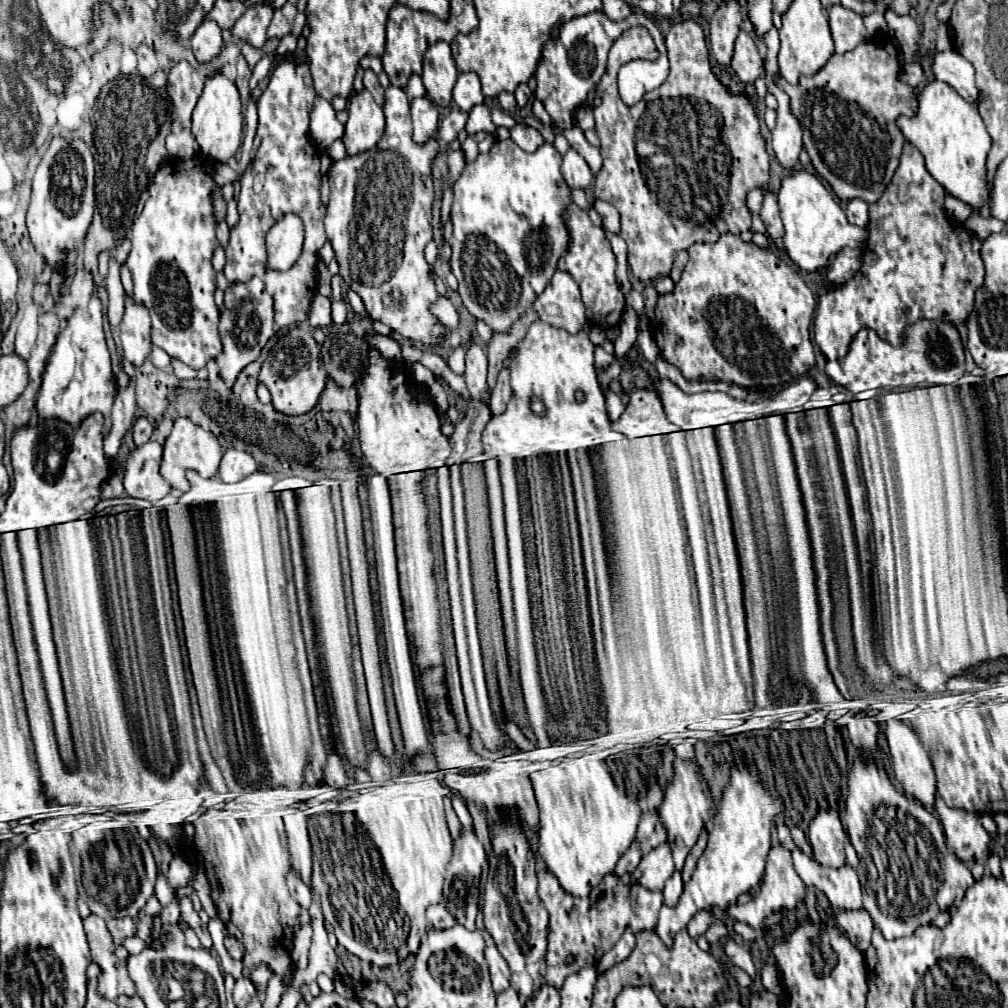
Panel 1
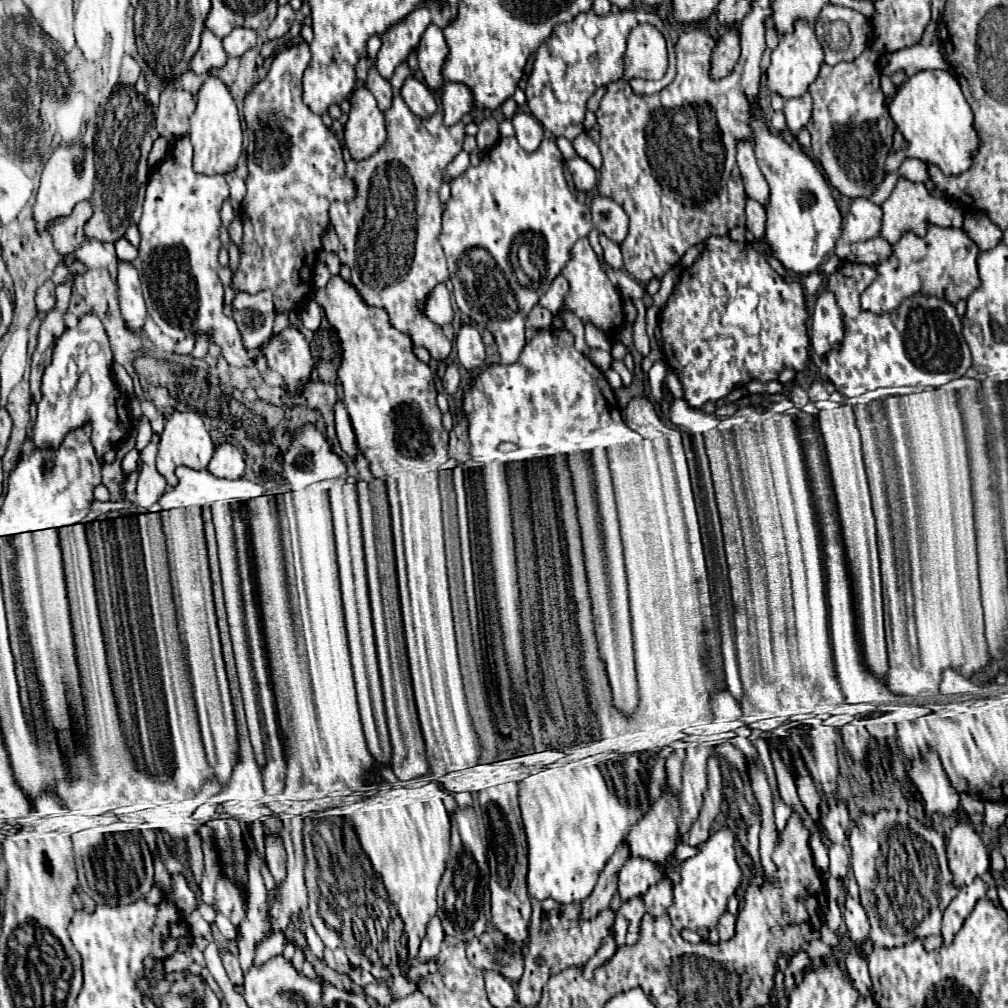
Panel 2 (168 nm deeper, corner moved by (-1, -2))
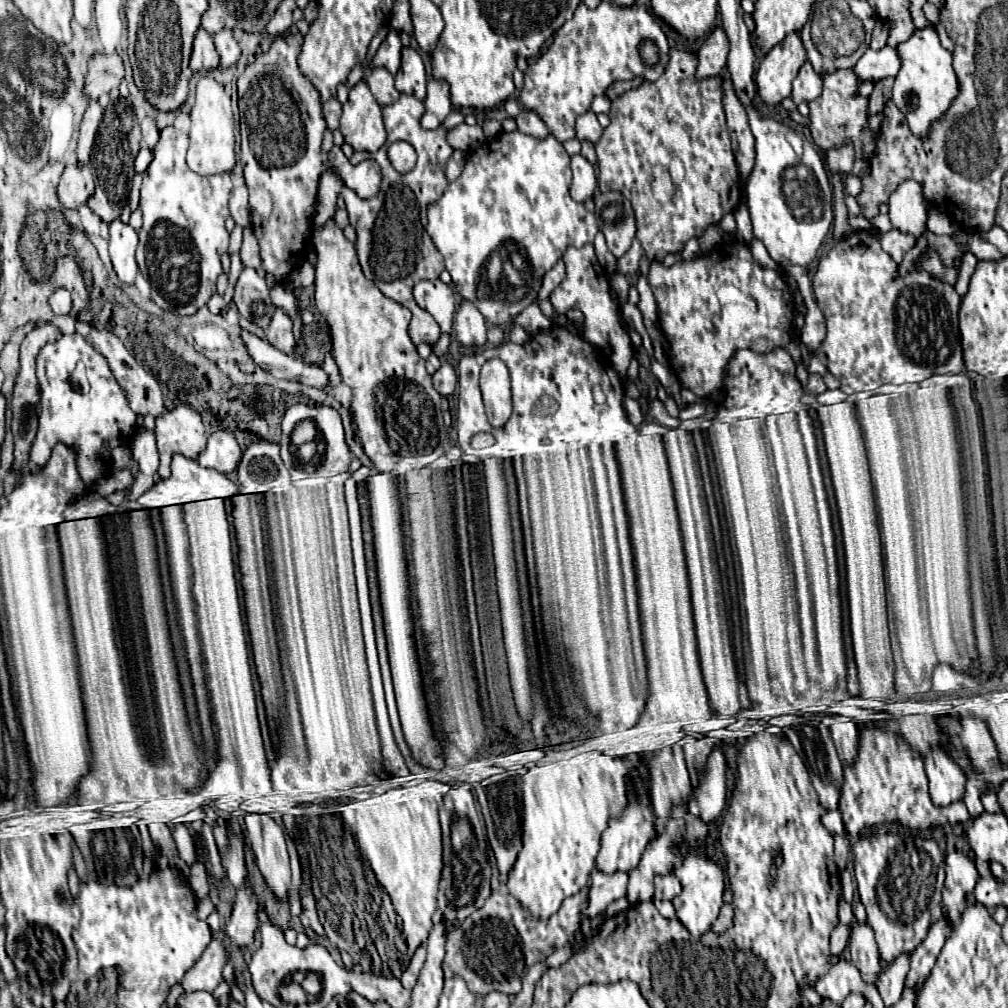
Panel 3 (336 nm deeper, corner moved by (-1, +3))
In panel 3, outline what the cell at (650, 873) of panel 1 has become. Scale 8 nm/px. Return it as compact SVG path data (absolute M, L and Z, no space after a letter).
M601 870L591 872L591 892L589 892L589 902L585 916L597 916L605 912L605 908L625 896L625 886L627 886L627 872L615 872L615 874L605 874Z

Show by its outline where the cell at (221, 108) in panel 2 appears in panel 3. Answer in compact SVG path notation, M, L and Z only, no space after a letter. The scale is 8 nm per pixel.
M205 74L197 82L197 98L191 108L191 148L187 152L187 164L197 174L219 174L231 172L235 166L235 120L231 98L225 94L223 86L211 76Z

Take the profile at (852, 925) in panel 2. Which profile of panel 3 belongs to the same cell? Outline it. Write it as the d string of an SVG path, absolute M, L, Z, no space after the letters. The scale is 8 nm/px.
M855 922L851 926L851 938L849 938L849 950L851 950L851 960L861 972L865 982L875 982L877 974L881 972L879 966L879 950L873 938L873 930L869 924L859 924Z

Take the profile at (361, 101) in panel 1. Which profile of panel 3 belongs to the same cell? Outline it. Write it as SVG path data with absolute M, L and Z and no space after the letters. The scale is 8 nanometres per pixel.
M363 80L351 88L349 100L343 104L341 132L345 142L359 152L375 152L385 144L381 106Z

